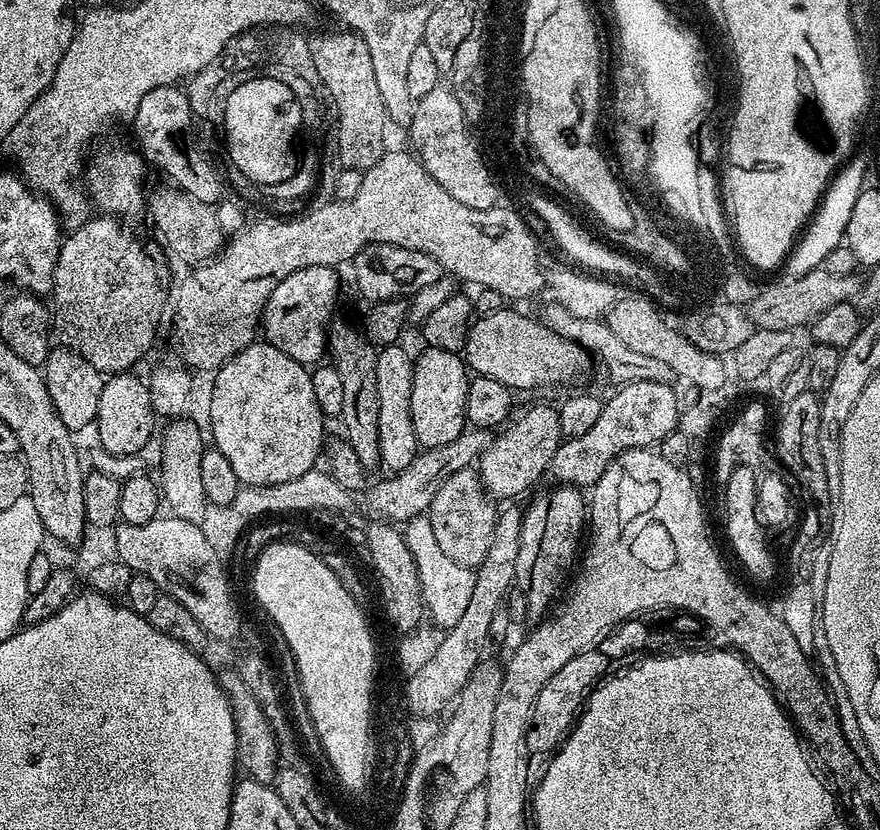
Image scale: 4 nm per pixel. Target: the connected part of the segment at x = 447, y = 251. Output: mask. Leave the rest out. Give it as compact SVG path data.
M385 151L383 158L363 173L362 186L354 198L335 199L332 204L324 204L293 220L260 220L257 224L249 223L244 231L235 233L225 243L221 255L195 265L189 271L192 273L180 284L180 293L176 296L176 313L172 316L176 323L172 336L180 351L179 359L197 373L215 373L230 357L237 356L247 344L257 339L266 302L282 278L310 266L336 268L340 264L347 265L371 244L393 244L426 254L439 262L449 277L460 282L464 279L483 281L488 279L492 265L502 268L511 265L516 248L512 248L512 257L508 256L508 244L484 248L484 232L472 232L472 228L465 227L466 220L480 220L480 224L484 224L484 216L468 216L462 202L450 198L450 194L446 194L446 190L434 182L419 159L411 151L408 152Z

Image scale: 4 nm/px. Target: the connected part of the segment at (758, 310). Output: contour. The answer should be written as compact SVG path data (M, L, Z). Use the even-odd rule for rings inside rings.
M817 266L812 272L783 278L777 284L768 284L759 289L752 303L747 305L748 316L752 319L756 328L782 331L795 330L803 326L811 325L818 314L830 310L830 306L849 303L860 289L860 280L855 275L839 276L838 274L826 274L822 266Z

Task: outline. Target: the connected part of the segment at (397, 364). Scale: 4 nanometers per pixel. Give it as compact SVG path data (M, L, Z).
M403 343L388 344L376 354L376 373L378 374L378 394L380 395L380 455L383 467L397 474L414 462L418 453L414 422L410 414L410 390L412 389L413 357L403 348Z

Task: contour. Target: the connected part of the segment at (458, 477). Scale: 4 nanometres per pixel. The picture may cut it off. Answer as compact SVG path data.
M471 466L450 474L438 487L426 515L434 530L434 539L438 546L442 546L442 554L446 554L446 558L454 558L458 566L473 570L479 568L482 558L486 558L486 550L490 550L498 517L497 501L484 488L479 471Z

